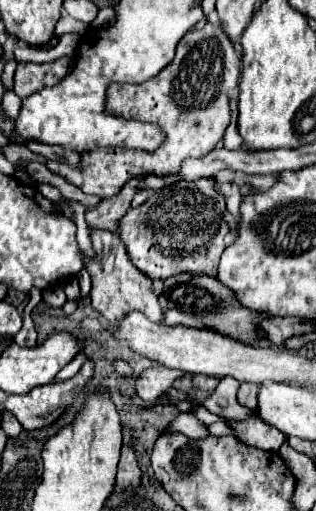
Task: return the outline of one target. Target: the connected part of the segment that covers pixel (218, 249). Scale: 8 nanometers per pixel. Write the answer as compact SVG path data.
M214 178L168 184L152 192L142 206L130 208L120 222L120 238L126 244L132 264L146 276L162 280L182 272L216 276L228 232L226 196L220 192L220 184Z

